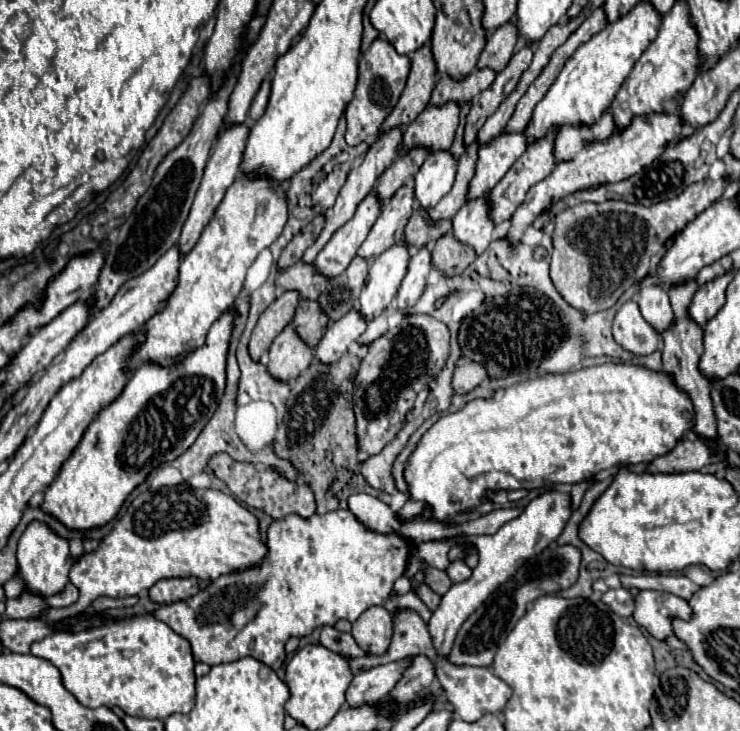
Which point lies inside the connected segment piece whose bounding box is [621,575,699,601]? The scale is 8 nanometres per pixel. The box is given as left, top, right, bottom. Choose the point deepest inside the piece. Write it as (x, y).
(679, 585)

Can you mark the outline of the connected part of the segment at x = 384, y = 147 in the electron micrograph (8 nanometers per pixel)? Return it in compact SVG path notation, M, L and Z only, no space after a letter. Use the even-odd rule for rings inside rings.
M391 129L391 131L383 133L383 135L379 135L379 139L377 139L377 141L369 147L369 151L365 153L361 165L357 165L355 169L351 169L351 173L349 173L345 185L343 185L341 191L339 191L339 197L337 197L335 207L327 213L327 219L325 219L325 227L323 227L323 231L319 233L319 237L315 239L315 243L303 253L303 257L301 257L303 263L313 263L315 257L317 257L317 253L319 253L319 251L327 245L327 241L331 239L331 235L333 235L339 227L343 227L343 225L353 217L357 205L359 205L359 203L361 203L361 201L373 191L373 187L375 187L379 175L381 175L387 167L391 167L391 165L395 163L395 159L397 159L397 151L399 151L399 143L401 143L401 129Z

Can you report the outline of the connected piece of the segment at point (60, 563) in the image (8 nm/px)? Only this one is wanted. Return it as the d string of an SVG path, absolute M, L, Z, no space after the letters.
M33 521L25 533L19 539L17 547L17 561L19 561L19 575L27 587L29 593L51 597L65 589L69 583L69 571L73 567L73 559L69 553L69 543L61 537L57 537L53 531L49 531L47 525Z

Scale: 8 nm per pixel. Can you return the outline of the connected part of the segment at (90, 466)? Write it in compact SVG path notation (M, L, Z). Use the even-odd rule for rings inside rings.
M231 311L223 313L211 325L205 345L195 349L183 361L171 367L145 363L131 375L121 395L95 415L91 425L85 429L83 439L73 449L71 457L61 465L57 477L45 489L45 497L41 503L41 509L45 513L53 515L57 521L61 521L67 529L73 529L73 531L103 527L105 523L115 519L125 499L133 493L135 487L145 483L145 479L155 467L167 461L175 461L195 443L197 435L215 413L219 397L225 389L225 355L229 347L233 317L235 313Z

